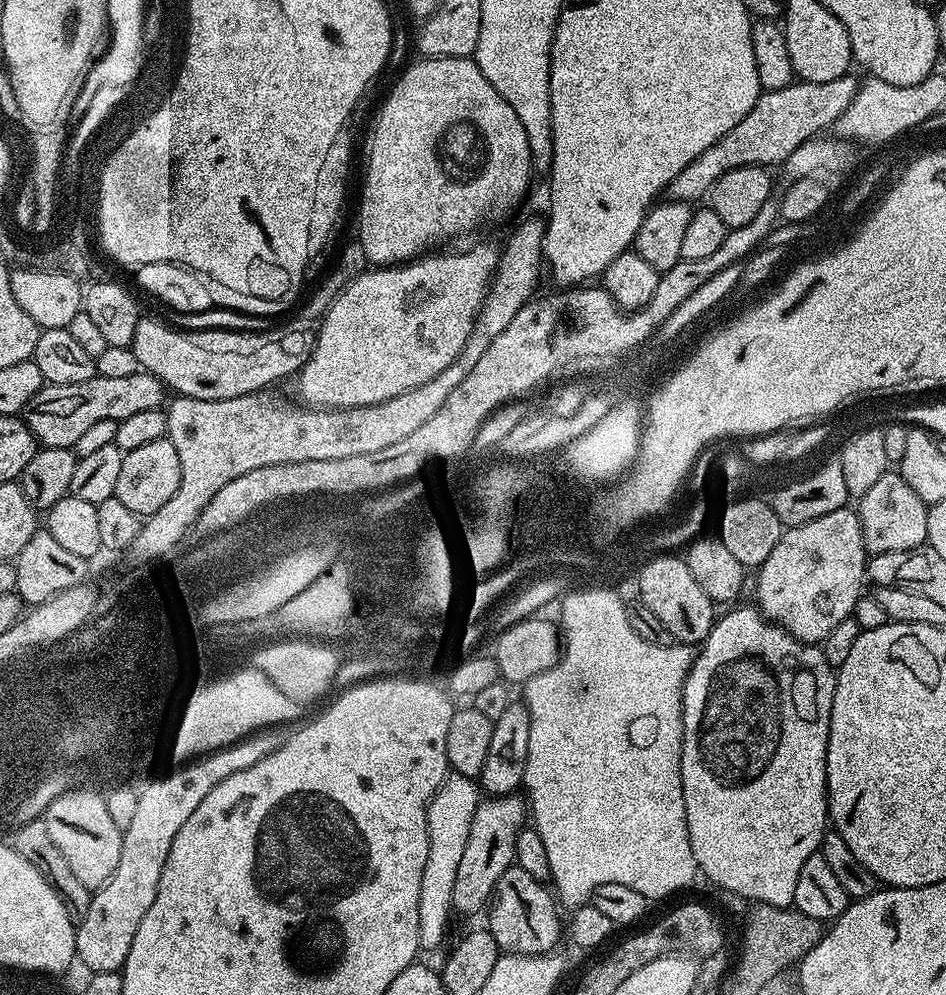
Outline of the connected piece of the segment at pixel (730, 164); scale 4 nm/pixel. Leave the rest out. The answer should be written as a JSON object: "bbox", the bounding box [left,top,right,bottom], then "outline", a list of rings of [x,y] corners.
{"bbox":[666,74,858,202],"outline":[[[849,74],[842,78],[834,78],[834,82],[814,82],[805,84],[793,82],[782,90],[761,91],[758,102],[754,102],[754,110],[730,130],[710,150],[702,150],[686,170],[681,170],[678,178],[671,180],[666,192],[671,199],[685,202],[696,202],[696,199],[707,197],[711,192],[714,182],[722,174],[730,170],[745,168],[746,166],[776,166],[783,165],[798,146],[808,140],[819,137],[823,128],[831,129],[840,119],[840,113],[852,101],[858,87],[855,75]]]}

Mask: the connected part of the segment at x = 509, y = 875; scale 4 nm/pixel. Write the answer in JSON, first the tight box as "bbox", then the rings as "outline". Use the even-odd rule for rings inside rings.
{"bbox":[486,866,562,956],"outline":[[[515,866],[508,868],[506,874],[498,878],[486,912],[486,931],[492,935],[501,953],[510,956],[543,956],[555,949],[552,947],[559,942],[560,936],[562,940],[561,909],[557,897],[544,887],[541,881],[534,878],[534,874],[526,874],[526,870]]]}

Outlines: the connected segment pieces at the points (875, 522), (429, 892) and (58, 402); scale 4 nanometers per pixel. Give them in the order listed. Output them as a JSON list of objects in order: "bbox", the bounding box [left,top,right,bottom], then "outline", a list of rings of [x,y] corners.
[{"bbox":[858,470,929,556],"outline":[[[890,470],[886,474],[882,474],[882,478],[878,478],[878,482],[874,482],[872,489],[866,490],[866,494],[858,497],[858,504],[860,504],[858,511],[864,548],[872,556],[890,554],[894,550],[914,550],[925,547],[928,538],[929,505],[924,504],[922,498],[918,498],[918,494],[914,494],[914,490],[910,490],[910,486],[906,486],[899,471]]]},{"bbox":[418,774,481,953],"outline":[[[450,774],[428,803],[428,853],[426,870],[422,870],[422,890],[418,890],[418,938],[425,953],[434,951],[443,942],[444,934],[448,930],[448,919],[453,919],[454,881],[458,874],[458,865],[462,862],[462,854],[466,851],[466,838],[470,838],[470,822],[474,822],[474,810],[481,799],[481,789],[473,777]]]},{"bbox":[22,371,166,448],"outline":[[[138,371],[126,378],[91,376],[86,382],[69,384],[45,383],[34,398],[30,398],[22,419],[36,436],[37,445],[46,448],[72,448],[82,433],[98,422],[130,418],[141,410],[154,410],[165,403],[166,385],[154,374]]]}]

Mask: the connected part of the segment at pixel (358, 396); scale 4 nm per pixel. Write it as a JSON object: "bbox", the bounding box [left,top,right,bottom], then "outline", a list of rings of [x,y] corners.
{"bbox":[298,244,500,408],"outline":[[[476,244],[469,252],[442,257],[433,272],[428,269],[432,264],[430,257],[425,254],[406,264],[369,267],[341,290],[319,321],[312,355],[298,373],[299,399],[305,405],[314,408],[365,408],[381,404],[430,382],[458,358],[470,338],[476,313],[488,294],[488,285],[492,283],[500,253],[492,244]]]}

